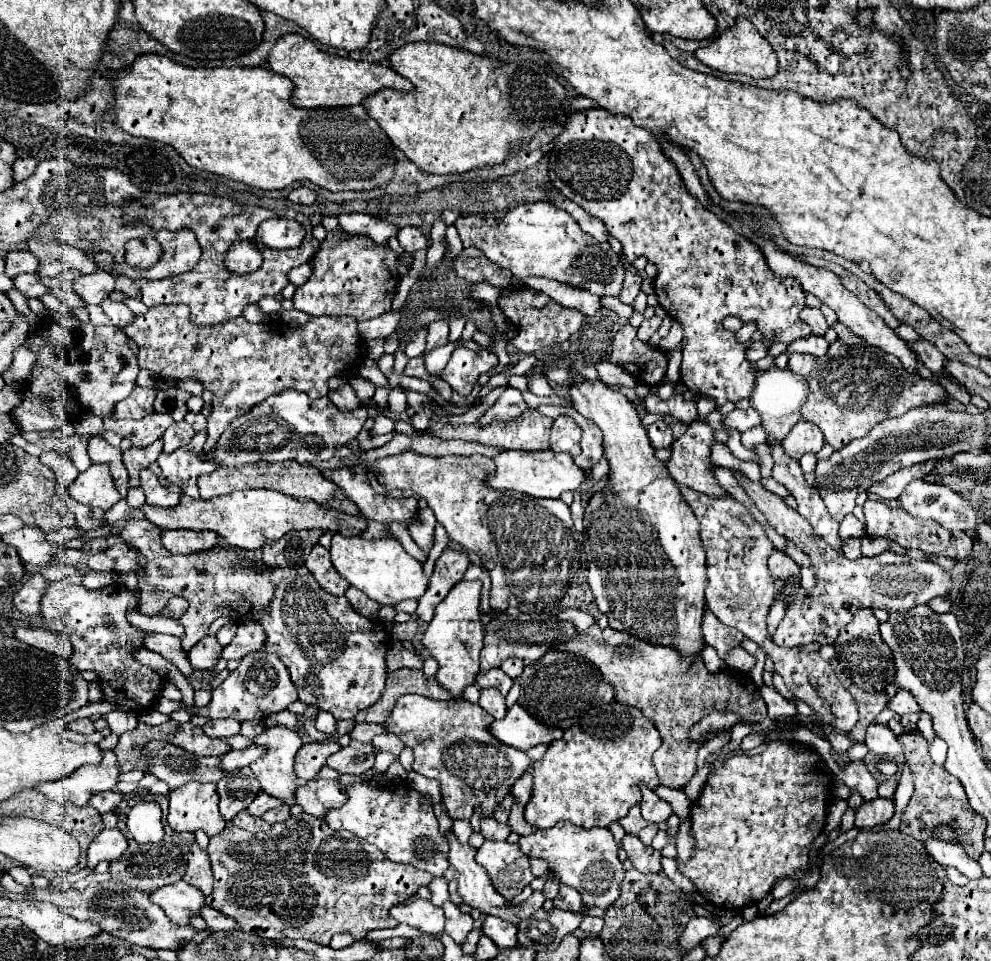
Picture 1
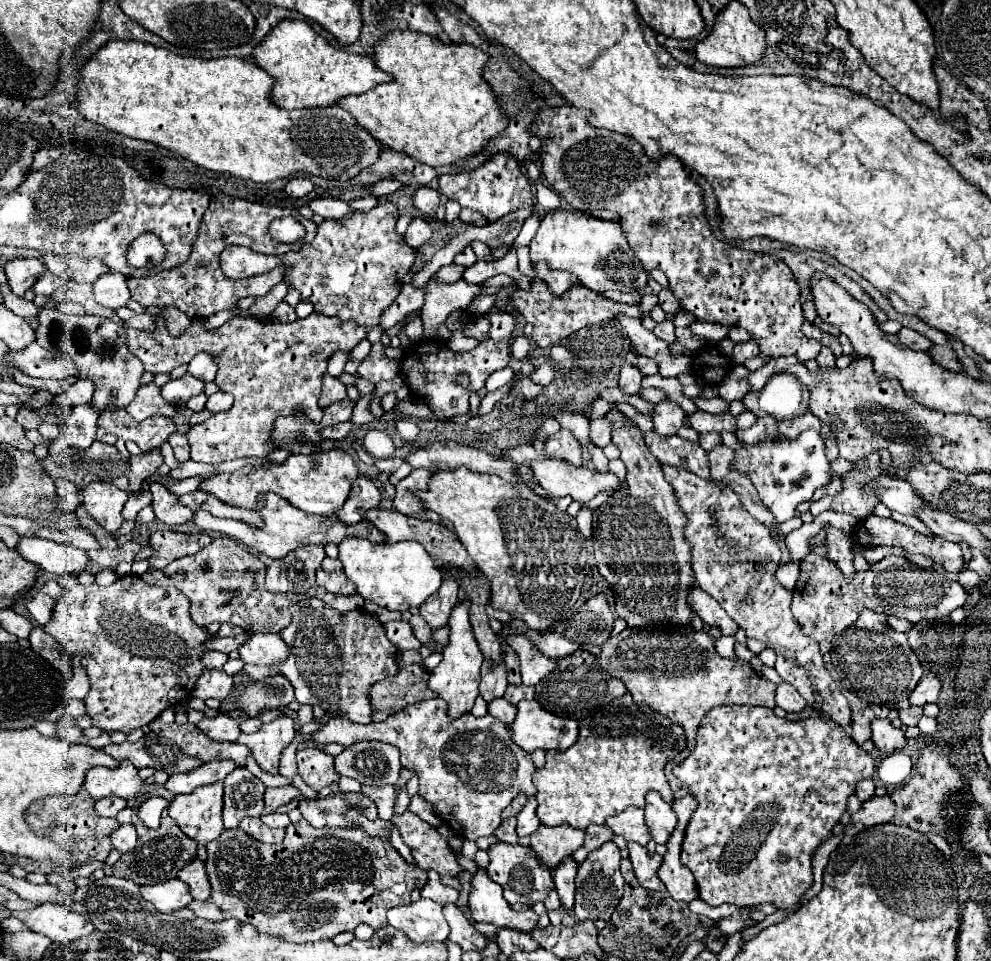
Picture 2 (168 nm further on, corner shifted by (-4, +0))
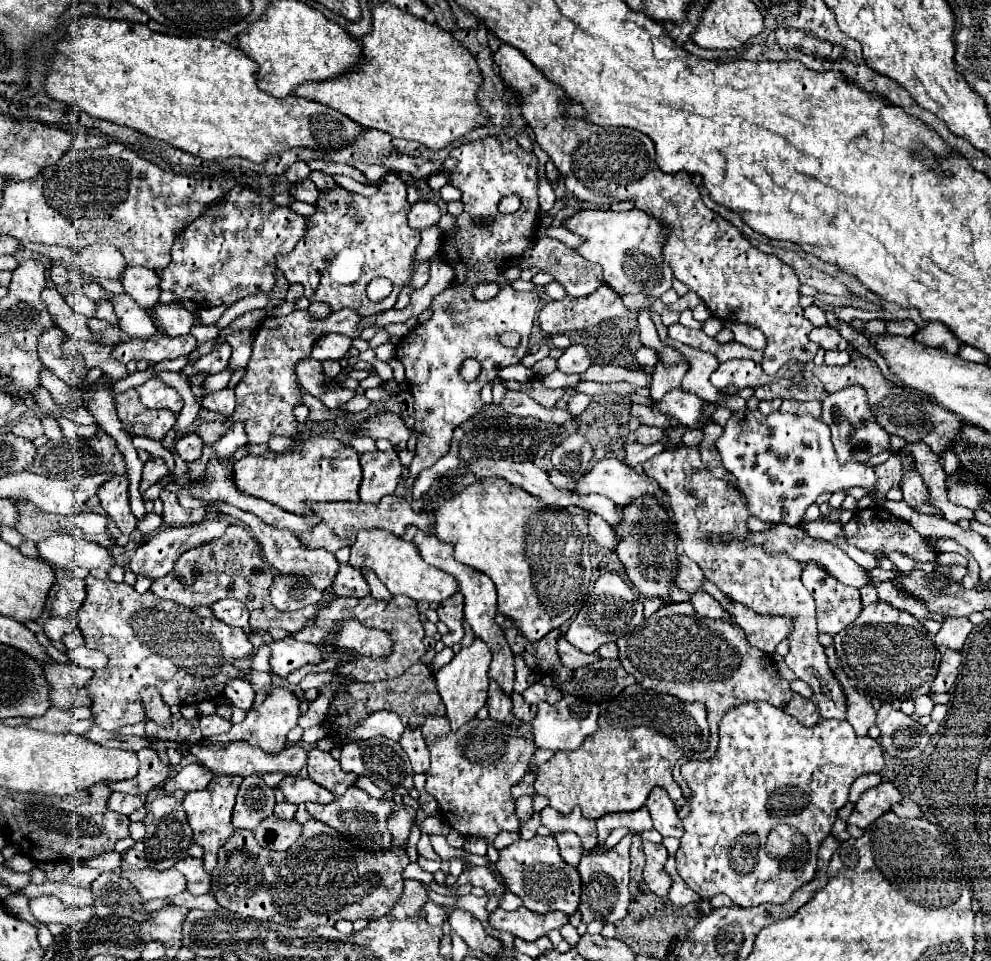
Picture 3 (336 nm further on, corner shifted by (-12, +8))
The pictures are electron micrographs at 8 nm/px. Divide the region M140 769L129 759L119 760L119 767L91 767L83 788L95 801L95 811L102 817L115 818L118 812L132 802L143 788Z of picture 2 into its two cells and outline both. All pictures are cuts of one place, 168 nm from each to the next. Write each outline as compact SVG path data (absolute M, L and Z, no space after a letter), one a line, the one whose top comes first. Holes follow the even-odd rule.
M129 759L119 760L119 767L91 767L87 771L83 788L94 801L116 796L132 802L143 788L143 779L139 776L140 769L134 767Z
M116 796L99 799L95 802L95 811L102 817L115 818L118 812L129 805L129 801Z

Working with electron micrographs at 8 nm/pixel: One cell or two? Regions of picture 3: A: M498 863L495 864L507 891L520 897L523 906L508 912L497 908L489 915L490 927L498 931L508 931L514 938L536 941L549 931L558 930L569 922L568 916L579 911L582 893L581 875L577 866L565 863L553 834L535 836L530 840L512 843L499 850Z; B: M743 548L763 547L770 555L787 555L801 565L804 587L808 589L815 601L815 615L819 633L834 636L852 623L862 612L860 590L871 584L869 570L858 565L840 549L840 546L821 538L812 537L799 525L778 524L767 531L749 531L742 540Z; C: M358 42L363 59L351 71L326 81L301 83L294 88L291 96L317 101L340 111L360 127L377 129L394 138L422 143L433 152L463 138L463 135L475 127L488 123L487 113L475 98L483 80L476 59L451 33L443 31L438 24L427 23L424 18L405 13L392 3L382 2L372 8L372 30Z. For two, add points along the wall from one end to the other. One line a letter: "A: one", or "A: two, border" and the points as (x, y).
A: two, border (523, 906), (531, 911), (542, 914), (560, 910), (567, 916)
B: two, border (803, 568), (808, 563), (814, 562), (843, 584), (853, 586), (859, 590)
C: one

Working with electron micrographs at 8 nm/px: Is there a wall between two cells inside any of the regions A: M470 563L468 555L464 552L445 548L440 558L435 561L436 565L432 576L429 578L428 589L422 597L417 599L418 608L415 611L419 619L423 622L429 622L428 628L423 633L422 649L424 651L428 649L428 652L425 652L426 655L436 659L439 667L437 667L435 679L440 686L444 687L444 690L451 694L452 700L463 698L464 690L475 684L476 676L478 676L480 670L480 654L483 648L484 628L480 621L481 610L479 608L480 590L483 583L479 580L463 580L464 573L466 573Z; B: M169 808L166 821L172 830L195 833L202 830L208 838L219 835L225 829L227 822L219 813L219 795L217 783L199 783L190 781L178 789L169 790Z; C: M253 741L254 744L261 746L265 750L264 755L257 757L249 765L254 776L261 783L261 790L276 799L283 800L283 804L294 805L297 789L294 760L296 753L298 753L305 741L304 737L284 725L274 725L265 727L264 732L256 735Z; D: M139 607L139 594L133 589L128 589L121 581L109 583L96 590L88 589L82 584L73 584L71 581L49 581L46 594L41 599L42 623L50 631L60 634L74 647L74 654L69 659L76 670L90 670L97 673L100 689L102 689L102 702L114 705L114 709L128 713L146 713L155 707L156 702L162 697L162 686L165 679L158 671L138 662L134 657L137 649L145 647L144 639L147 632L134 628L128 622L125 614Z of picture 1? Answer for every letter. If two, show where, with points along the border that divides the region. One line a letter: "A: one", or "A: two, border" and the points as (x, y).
A: two, border (462, 580), (434, 608), (433, 616), (428, 621)
B: one
C: one
D: one

